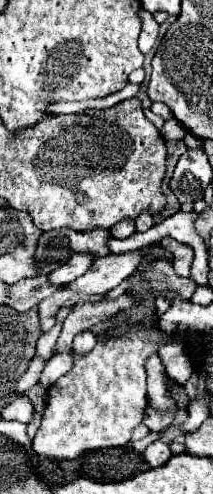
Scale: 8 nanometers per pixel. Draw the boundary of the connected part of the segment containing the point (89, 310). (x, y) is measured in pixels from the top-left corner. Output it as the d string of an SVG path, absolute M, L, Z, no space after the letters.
M127 293L117 299L103 299L97 303L79 301L71 305L71 313L67 315L67 320L63 323L61 334L55 345L57 353L71 353L71 343L79 331L91 329L95 323L105 321L131 305L133 305L133 299Z

